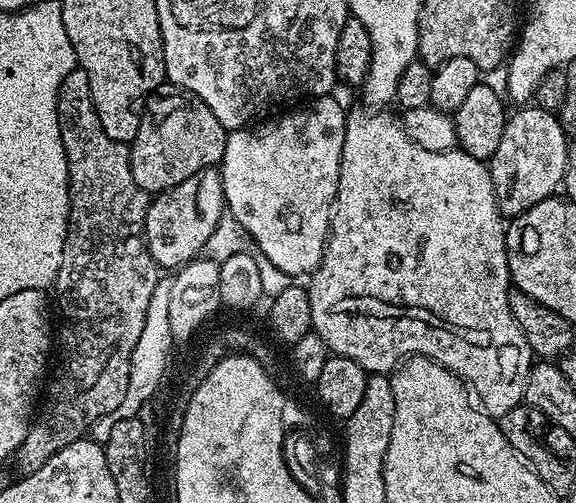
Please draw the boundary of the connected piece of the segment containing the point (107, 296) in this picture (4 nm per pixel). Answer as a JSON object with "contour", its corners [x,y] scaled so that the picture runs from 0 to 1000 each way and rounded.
{"contour":[[[130,131],[128,141],[118,145],[118,153],[111,153],[111,161],[101,179],[101,247],[104,249],[104,272],[111,280],[115,334],[122,354],[122,437],[115,449],[111,511],[97,557],[97,581],[101,579],[97,618],[99,624],[101,618],[108,624],[108,652],[102,658],[99,652],[97,658],[97,698],[99,704],[102,698],[108,708],[101,714],[101,732],[95,738],[92,732],[90,744],[78,763],[76,791],[69,801],[69,823],[28,899],[28,915],[31,913],[30,942],[33,946],[63,940],[63,932],[69,932],[69,924],[76,924],[76,917],[97,909],[97,901],[104,901],[104,893],[111,893],[135,873],[144,871],[161,851],[163,843],[179,839],[208,805],[208,797],[219,787],[219,775],[226,763],[226,712],[236,690],[236,678],[243,678],[243,662],[250,662],[250,638],[257,630],[257,598],[264,598],[264,583],[278,567],[278,555],[274,555],[278,535],[264,519],[253,485],[253,433],[257,431],[262,390],[250,376],[243,376],[243,368],[236,368],[236,360],[229,360],[224,290],[208,280],[194,280],[194,272],[188,272],[188,264],[181,264],[181,256],[174,249],[174,233],[167,233],[167,209],[160,209],[153,145],[146,145],[146,137],[139,131]]]}

